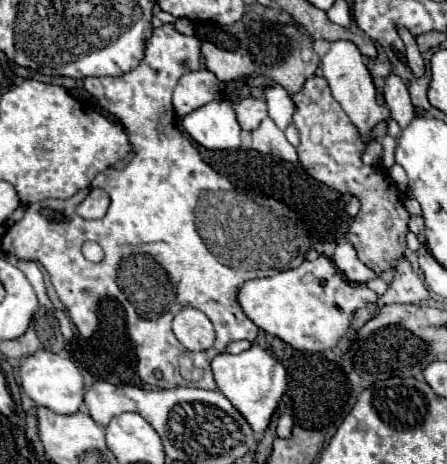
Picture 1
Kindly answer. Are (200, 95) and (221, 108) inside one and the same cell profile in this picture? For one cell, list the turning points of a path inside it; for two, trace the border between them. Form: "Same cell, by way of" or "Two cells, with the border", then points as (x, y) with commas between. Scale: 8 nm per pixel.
Two cells, with the border (179, 120), (188, 113), (203, 107), (206, 103), (215, 101), (223, 96)

